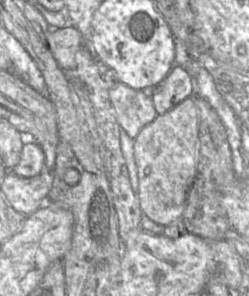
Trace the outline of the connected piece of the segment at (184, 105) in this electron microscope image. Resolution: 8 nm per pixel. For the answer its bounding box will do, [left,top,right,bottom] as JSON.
[134,97,199,226]

